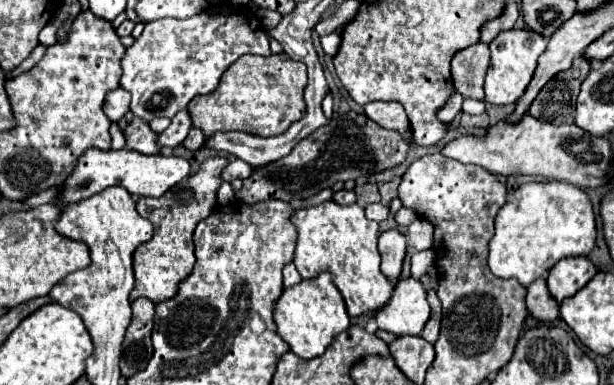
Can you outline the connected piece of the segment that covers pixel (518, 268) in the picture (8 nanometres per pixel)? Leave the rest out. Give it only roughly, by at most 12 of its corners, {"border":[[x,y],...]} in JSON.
{"border":[[527,182],[497,214],[489,268],[529,286],[553,322],[545,274],[595,246],[585,190]]}

